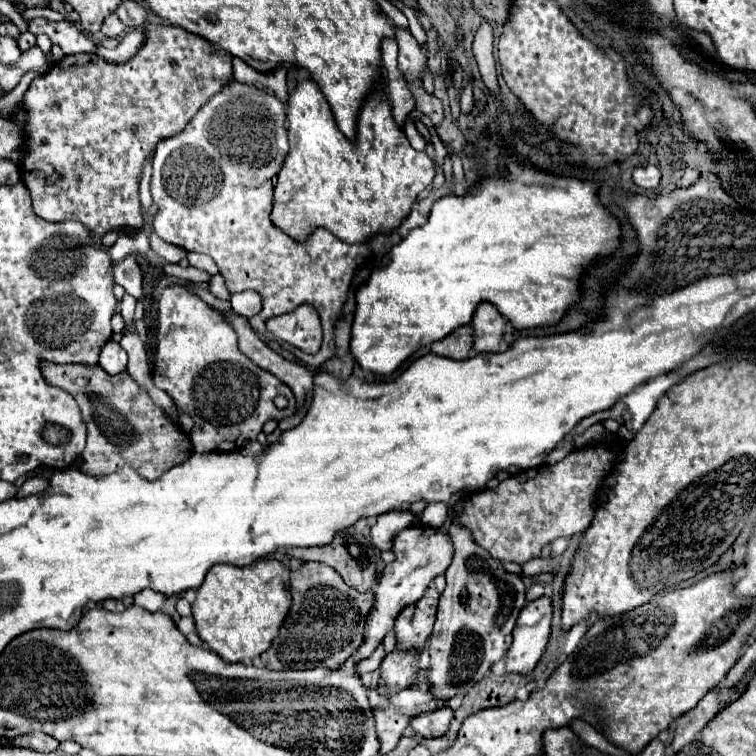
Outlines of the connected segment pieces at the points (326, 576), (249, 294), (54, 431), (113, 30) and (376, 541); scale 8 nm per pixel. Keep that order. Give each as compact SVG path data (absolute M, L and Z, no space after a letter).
M305 562L299 570L291 574L291 596L293 606L279 630L279 636L273 640L271 648L261 654L261 662L269 670L311 670L311 668L327 668L335 670L341 668L351 654L359 650L363 644L363 630L365 630L365 618L373 606L375 594L371 590L357 592L351 590L339 572L335 572L331 566L323 562Z
M253 290L233 294L231 296L231 308L241 316L251 318L261 310L261 296L257 292L253 292Z
M45 424L43 428L43 438L49 442L49 444L65 444L69 442L69 432L61 426L55 426L55 424Z
M109 14L109 16L105 18L103 26L101 26L101 34L103 34L103 36L113 36L113 38L117 38L117 36L121 36L123 32L125 32L125 26L121 24L121 20L119 20L115 14Z
M391 510L387 514L377 516L375 526L371 528L371 542L375 548L379 548L381 552L391 550L393 538L407 526L411 526L413 522L413 514L409 514L407 510Z

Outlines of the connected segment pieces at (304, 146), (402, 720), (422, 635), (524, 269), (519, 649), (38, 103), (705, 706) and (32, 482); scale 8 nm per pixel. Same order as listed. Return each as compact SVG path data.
M311 78L297 82L295 88L289 90L287 122L289 122L291 148L283 162L281 172L277 174L271 220L291 238L305 240L309 232L317 226L327 228L339 240L351 244L367 240L369 236L381 230L391 232L399 228L401 220L411 212L417 194L427 186L431 186L435 176L435 160L427 152L415 152L411 148L405 132L399 128L399 124L391 114L391 100L387 96L385 86L371 90L363 108L365 110L361 110L357 120L357 138L355 142L351 142L337 128L323 92L319 92L319 86Z
M405 688L395 696L379 696L377 692L369 692L369 702L381 744L379 754L387 754L397 746L403 730L409 724L407 720L421 712L439 708L439 700L431 696L431 690L421 688Z
M429 588L421 600L403 608L395 620L397 632L397 648L423 648L425 640L429 638L437 614L437 600L439 592Z
M507 158L507 170L509 170L509 176L511 178L485 178L479 186L475 186L471 192L467 192L465 196L455 196L455 194L449 194L449 196L443 196L441 200L437 200L433 204L433 210L429 214L429 220L425 226L421 228L415 228L409 232L407 238L403 238L399 244L395 244L391 248L391 254L385 254L383 260L377 264L377 270L373 268L371 276L367 278L367 282L363 282L357 292L355 292L355 318L353 318L353 326L351 326L351 356L355 358L355 362L363 368L363 370L369 370L373 372L375 376L389 376L393 374L413 352L417 352L419 348L423 346L429 346L437 340L441 340L443 336L451 334L457 326L463 326L463 324L469 324L471 322L471 316L477 308L479 302L491 302L499 308L499 312L511 320L511 324L517 328L517 330L523 330L523 328L535 328L535 326L549 326L549 324L555 324L561 320L561 316L565 314L565 310L577 302L579 298L579 274L581 270L593 262L593 260L601 260L605 256L609 256L617 242L619 242L619 222L613 220L613 216L607 214L607 210L599 204L597 200L597 188L589 179L578 179L573 176L559 176L554 174L543 174L527 164L519 164L517 160L513 158Z
M541 596L523 608L515 624L513 644L507 652L507 672L529 674L537 666L549 644L551 618L553 604L549 596Z
M149 22L149 24L145 24L145 44L125 64L109 64L103 58L99 58L97 54L75 54L75 56L65 56L59 62L55 62L53 68L45 76L39 76L31 82L31 86L27 88L27 92L23 96L23 106L25 106L25 116L27 116L23 122L25 160L23 160L23 164L19 164L19 172L23 176L25 186L31 192L35 214L47 222L65 222L65 220L81 222L95 236L103 236L115 228L137 228L139 230L143 226L143 216L141 216L141 206L139 206L139 180L143 174L145 160L151 156L151 152L155 150L159 140L179 134L191 122L191 118L199 112L199 108L203 108L211 96L221 92L223 86L227 86L233 80L231 60L233 60L233 56L229 52L217 50L213 44L209 44L209 40L195 36L193 32L187 32L179 26L165 26L159 22Z
M711 690L693 710L685 712L683 716L677 718L675 722L675 738L673 738L673 748L675 752L679 752L683 746L691 744L693 740L699 738L701 730L705 728L705 724L709 720L715 718L715 714L721 710L721 702L719 702L719 690Z
M29 478L21 488L19 488L19 498L23 498L23 496L31 496L31 494L39 494L39 492L43 492L45 488L47 488L47 480L45 478Z

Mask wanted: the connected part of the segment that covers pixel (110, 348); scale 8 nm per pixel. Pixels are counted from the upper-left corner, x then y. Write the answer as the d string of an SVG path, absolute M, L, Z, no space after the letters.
M113 338L101 348L99 354L99 366L109 372L109 374L119 374L125 370L127 366L127 352L119 346L119 342L115 342Z

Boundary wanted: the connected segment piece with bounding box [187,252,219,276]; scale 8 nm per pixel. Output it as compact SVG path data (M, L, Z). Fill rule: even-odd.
M187 254L187 260L189 260L189 264L191 266L195 266L195 268L199 268L199 270L205 270L205 272L209 272L211 276L215 276L219 270L217 270L217 264L209 258L209 256L205 256L205 254Z

